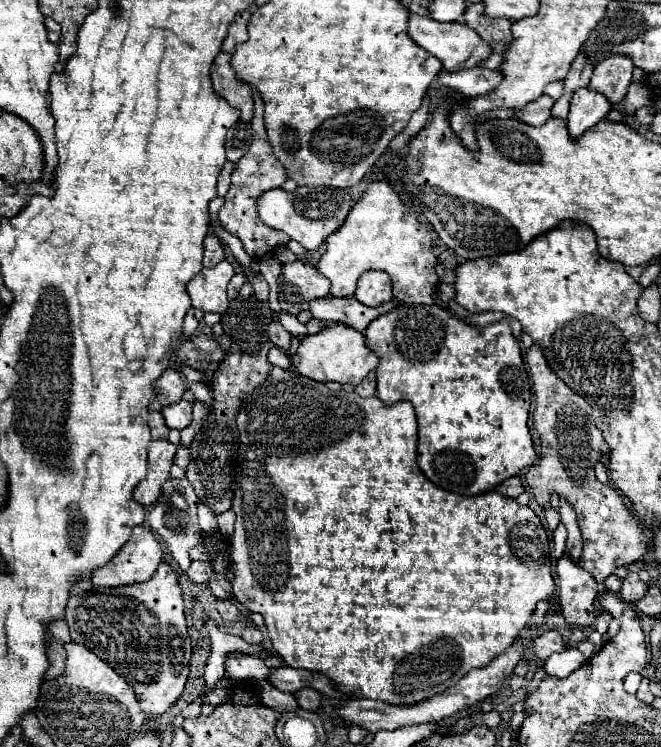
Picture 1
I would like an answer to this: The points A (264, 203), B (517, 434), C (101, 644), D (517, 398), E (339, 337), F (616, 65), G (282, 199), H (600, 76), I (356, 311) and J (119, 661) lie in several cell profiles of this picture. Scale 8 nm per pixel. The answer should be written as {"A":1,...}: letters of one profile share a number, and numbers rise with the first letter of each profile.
{"A":1,"B":2,"C":3,"D":2,"E":4,"F":5,"G":1,"H":5,"I":6,"J":3}

